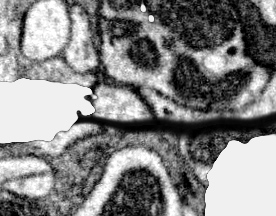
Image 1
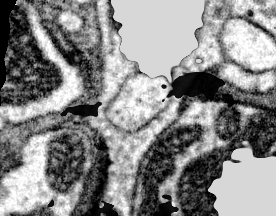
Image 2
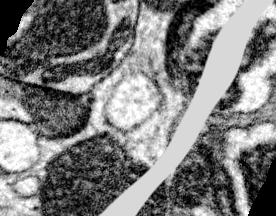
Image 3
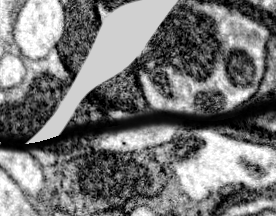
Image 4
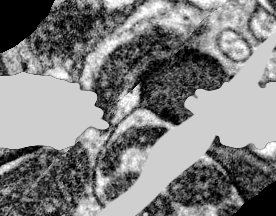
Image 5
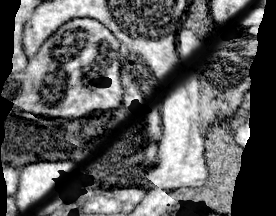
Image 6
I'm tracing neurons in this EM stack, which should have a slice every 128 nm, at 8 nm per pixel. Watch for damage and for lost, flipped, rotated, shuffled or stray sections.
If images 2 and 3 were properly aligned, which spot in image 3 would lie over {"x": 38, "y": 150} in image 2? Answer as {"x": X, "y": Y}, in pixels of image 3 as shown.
{"x": 256, "y": 92}

